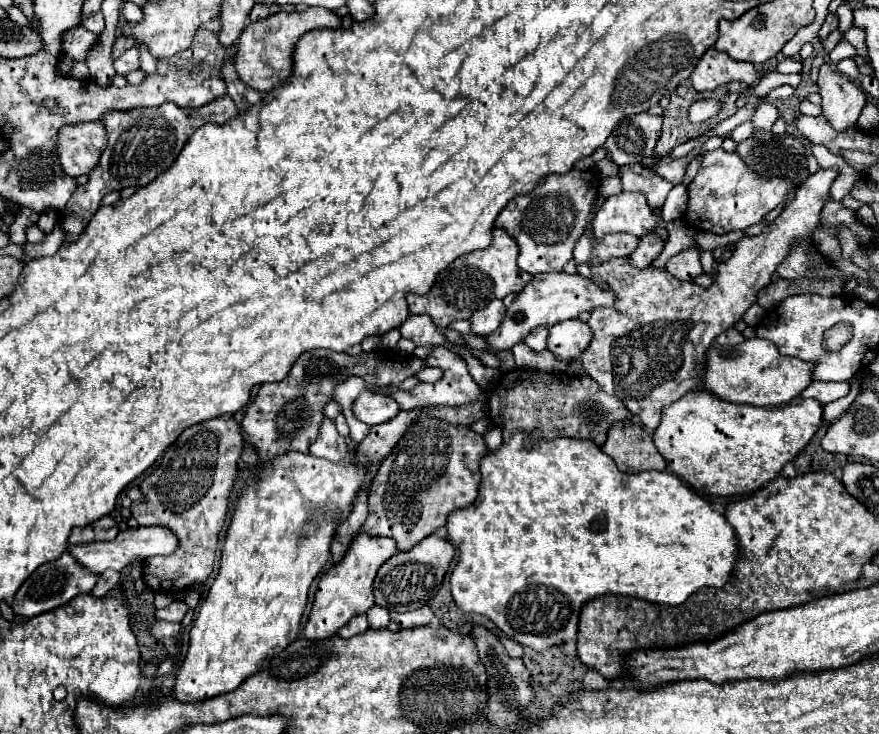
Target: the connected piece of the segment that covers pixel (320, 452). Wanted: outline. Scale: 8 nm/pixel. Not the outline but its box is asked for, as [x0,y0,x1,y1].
[309,418,347,460]

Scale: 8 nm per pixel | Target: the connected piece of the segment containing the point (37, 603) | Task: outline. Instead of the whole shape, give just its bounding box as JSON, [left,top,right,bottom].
[13,554,97,616]

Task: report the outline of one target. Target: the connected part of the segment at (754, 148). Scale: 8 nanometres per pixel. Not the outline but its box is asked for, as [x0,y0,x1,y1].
[735,130,809,186]

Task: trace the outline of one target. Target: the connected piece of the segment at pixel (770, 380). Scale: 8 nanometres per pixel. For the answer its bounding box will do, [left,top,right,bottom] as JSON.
[703,338,813,406]

